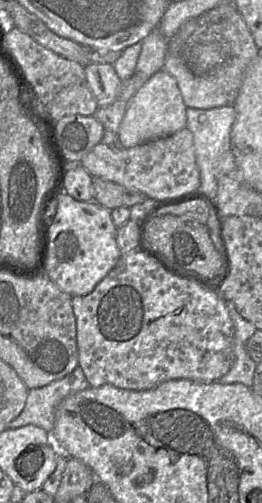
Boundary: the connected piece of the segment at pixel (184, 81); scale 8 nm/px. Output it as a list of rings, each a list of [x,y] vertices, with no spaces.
[[[191,19],[169,39],[163,69],[176,80],[186,107],[212,109],[233,105],[239,91],[225,91],[214,81],[194,75],[182,59],[182,47],[196,28],[197,19]]]

